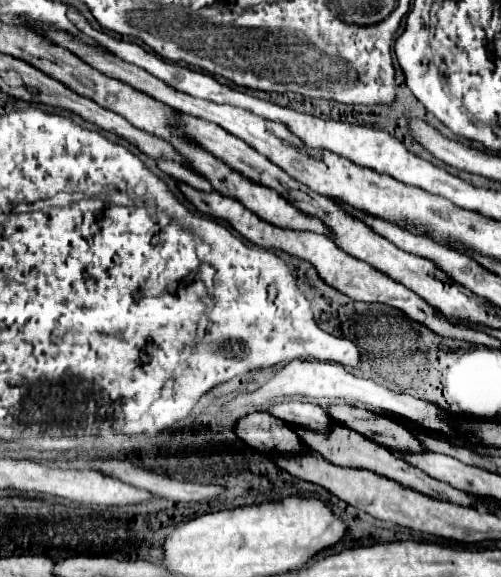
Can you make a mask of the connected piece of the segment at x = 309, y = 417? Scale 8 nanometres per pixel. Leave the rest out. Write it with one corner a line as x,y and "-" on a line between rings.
288,399
288,401
274,403
266,411
276,417
282,417
284,423
298,425
304,429
320,429
322,427
326,431
328,425
332,423
332,417
320,405
310,403
310,401
300,401
300,399

